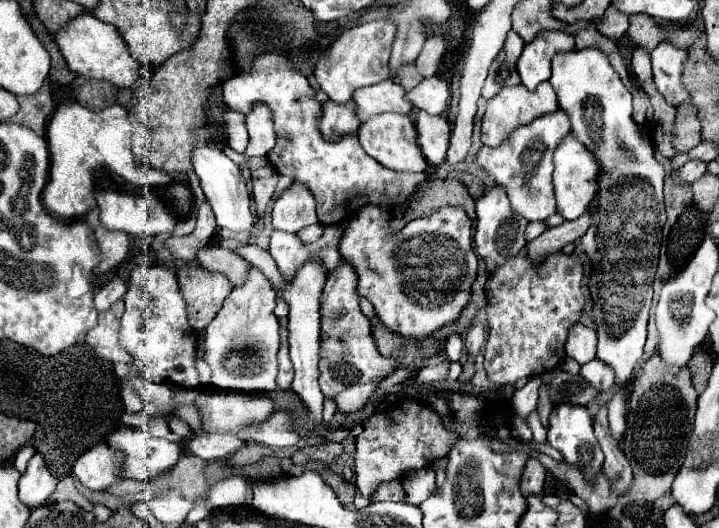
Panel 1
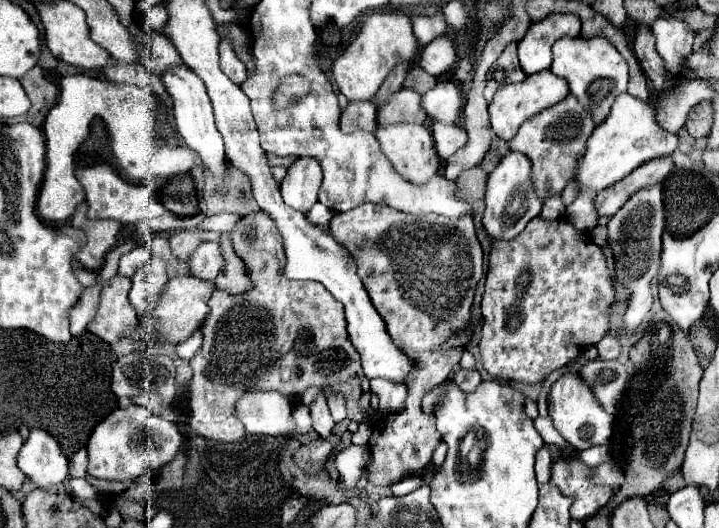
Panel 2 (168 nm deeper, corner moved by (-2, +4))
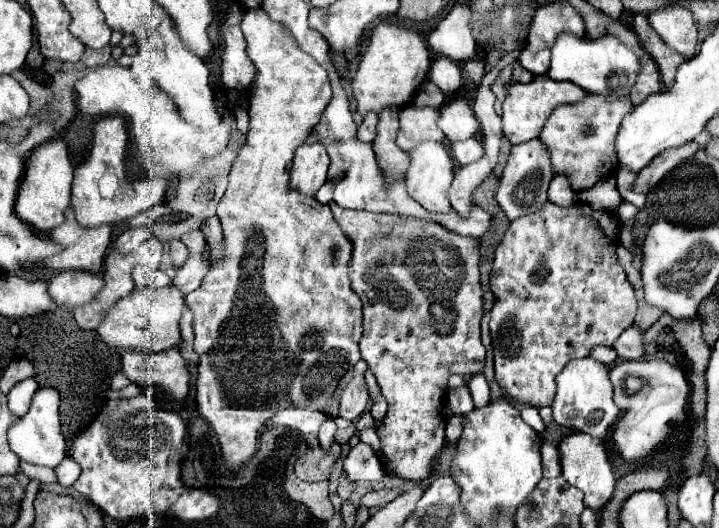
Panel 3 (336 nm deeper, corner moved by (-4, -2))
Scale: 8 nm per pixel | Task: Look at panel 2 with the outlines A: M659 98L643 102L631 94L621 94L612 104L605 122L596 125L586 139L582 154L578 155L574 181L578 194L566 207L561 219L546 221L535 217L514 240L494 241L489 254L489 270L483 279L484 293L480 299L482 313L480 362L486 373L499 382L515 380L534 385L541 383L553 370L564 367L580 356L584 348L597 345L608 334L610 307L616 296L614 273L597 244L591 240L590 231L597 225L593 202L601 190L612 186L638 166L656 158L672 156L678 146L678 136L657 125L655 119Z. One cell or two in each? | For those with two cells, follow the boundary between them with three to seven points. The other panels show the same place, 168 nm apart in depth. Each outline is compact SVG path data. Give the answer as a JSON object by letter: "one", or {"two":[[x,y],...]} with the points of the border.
{"A":{"two":[[563,216],[578,231],[588,232]]}}

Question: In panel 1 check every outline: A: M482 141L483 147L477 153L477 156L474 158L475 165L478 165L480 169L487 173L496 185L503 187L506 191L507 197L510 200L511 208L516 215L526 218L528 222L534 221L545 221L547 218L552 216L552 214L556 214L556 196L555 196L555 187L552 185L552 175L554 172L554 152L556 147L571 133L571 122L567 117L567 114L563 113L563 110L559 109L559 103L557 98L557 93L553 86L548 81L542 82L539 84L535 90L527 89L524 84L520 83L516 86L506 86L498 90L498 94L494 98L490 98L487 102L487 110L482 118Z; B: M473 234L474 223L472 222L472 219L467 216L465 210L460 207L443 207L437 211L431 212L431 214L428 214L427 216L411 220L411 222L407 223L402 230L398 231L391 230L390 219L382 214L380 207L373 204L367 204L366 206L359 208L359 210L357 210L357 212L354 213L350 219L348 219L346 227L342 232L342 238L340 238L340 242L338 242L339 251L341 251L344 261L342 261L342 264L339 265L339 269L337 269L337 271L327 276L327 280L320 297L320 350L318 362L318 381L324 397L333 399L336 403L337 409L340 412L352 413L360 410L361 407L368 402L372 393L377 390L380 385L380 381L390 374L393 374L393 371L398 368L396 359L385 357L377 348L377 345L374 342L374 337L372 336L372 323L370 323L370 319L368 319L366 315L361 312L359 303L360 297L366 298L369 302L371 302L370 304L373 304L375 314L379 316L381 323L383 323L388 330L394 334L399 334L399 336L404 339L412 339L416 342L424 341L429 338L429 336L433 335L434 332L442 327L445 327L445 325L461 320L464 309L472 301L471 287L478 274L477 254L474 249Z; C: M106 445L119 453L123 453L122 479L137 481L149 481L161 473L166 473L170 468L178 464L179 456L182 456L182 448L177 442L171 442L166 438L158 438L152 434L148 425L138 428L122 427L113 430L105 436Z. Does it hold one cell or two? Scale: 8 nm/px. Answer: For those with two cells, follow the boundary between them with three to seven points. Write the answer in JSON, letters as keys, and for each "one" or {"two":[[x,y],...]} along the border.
{"A":{"two":[[559,110],[556,109],[552,113],[539,116],[519,126],[499,145],[483,145]]},"B":{"two":[[344,261],[351,266],[356,275],[356,292],[360,296]]},"C":"one"}

